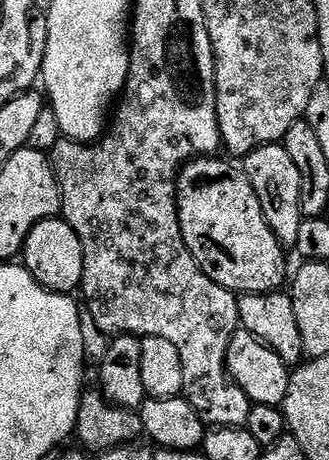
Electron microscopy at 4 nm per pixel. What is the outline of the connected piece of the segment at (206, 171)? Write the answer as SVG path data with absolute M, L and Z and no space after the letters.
M199 155L183 166L177 182L179 230L183 233L183 242L192 253L202 258L208 266L211 264L210 268L224 282L230 283L236 290L247 289L243 291L251 295L266 295L278 290L282 286L279 284L287 277L287 261L283 258L285 247L265 219L259 196L246 168L238 160L227 160L231 161L218 161L215 155Z

